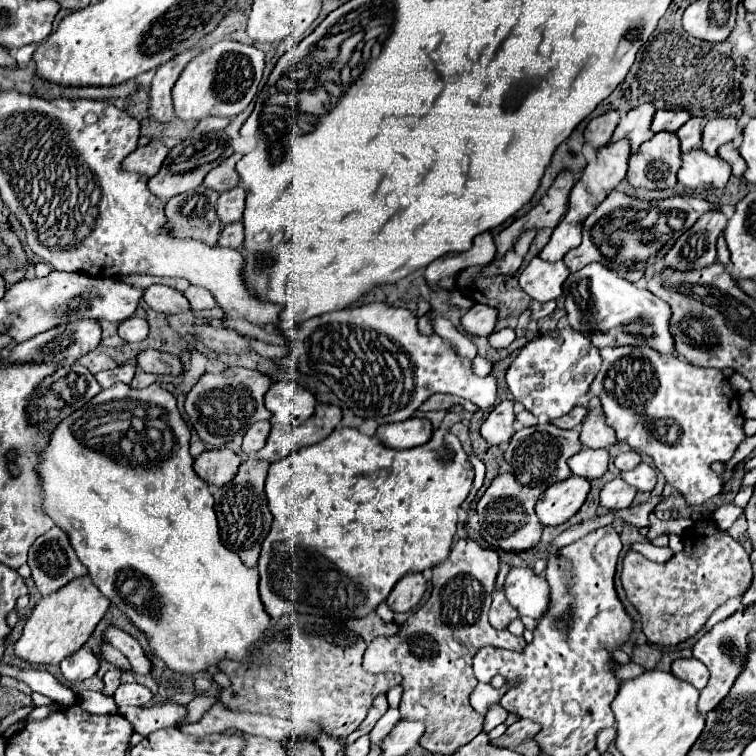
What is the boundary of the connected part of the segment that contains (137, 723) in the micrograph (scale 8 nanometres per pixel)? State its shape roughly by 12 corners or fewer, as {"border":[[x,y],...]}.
{"border":[[177,702],[149,708],[125,706],[119,714],[147,736],[177,728],[187,708]]}

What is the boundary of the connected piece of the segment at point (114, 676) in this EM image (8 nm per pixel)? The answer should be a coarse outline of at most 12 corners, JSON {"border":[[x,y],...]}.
{"border":[[111,668],[103,676],[103,694],[113,696],[121,684],[121,670]]}

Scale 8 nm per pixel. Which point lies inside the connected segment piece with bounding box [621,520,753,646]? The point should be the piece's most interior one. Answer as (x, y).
(675, 599)

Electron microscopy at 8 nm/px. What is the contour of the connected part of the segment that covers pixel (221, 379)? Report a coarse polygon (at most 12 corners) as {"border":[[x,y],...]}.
{"border":[[205,372],[185,400],[203,442],[239,450],[273,380]]}

